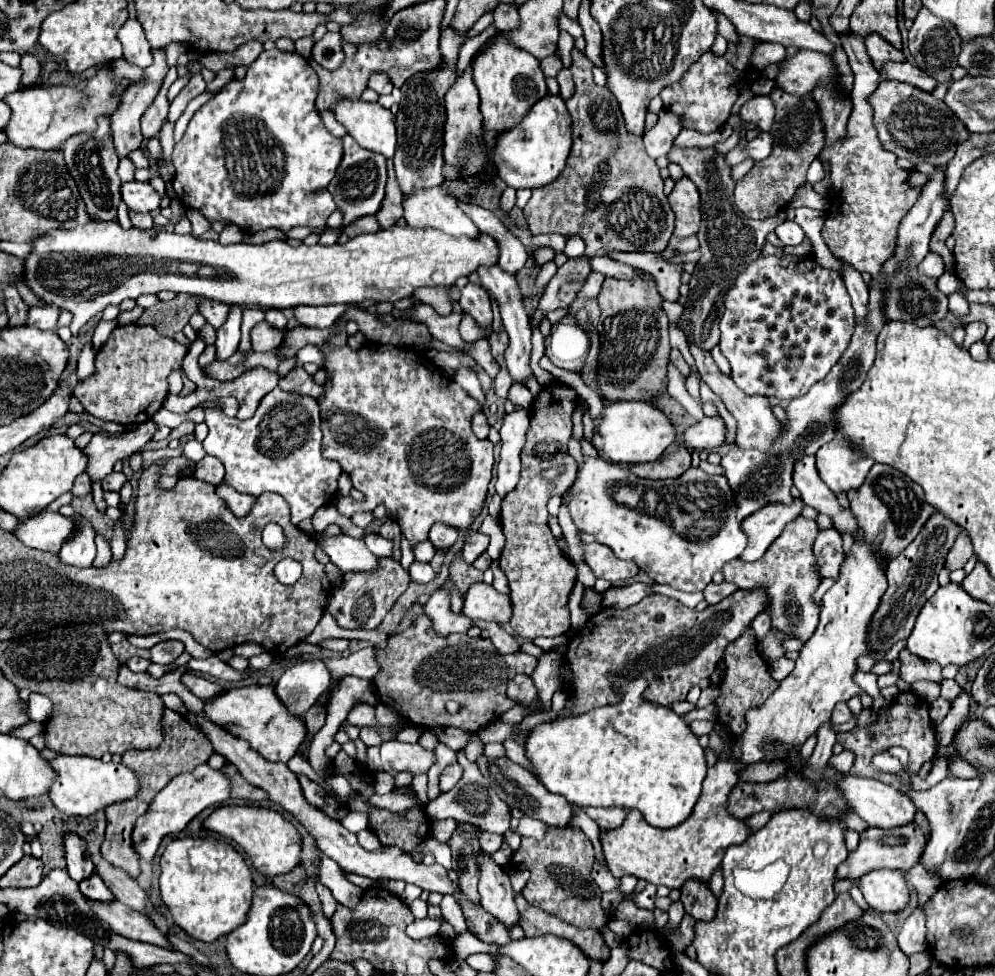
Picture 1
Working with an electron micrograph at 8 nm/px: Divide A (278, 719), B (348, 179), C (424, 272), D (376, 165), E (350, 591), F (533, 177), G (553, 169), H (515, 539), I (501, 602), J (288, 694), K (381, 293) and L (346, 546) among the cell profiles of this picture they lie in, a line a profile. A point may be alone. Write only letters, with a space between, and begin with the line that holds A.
A
B D
C K
E
F G
H
I
J
L

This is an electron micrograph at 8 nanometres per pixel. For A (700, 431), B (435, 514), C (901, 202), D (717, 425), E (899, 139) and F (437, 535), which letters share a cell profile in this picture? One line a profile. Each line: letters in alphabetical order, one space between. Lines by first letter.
A D
B
C
E
F

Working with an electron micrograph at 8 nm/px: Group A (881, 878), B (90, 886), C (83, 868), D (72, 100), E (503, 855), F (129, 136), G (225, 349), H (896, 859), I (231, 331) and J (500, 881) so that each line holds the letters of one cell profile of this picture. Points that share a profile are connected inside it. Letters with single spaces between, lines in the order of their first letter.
A
B
C
D
E
F
G I
H
J

